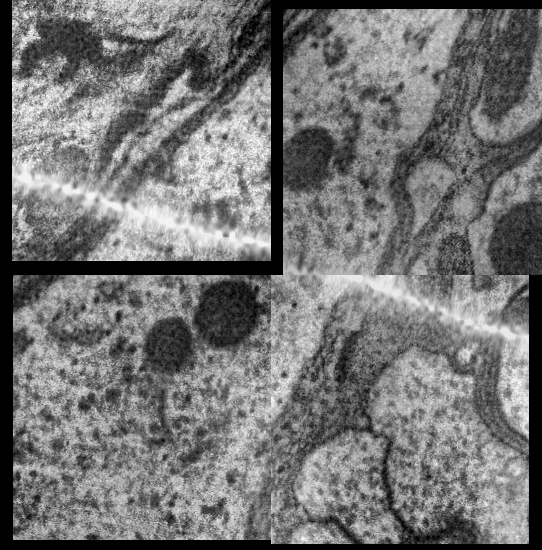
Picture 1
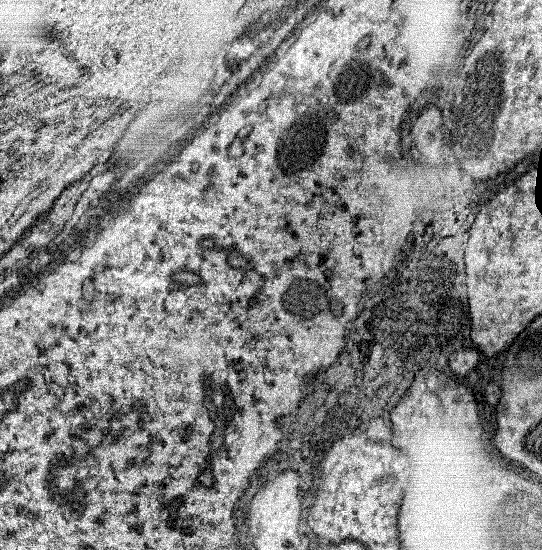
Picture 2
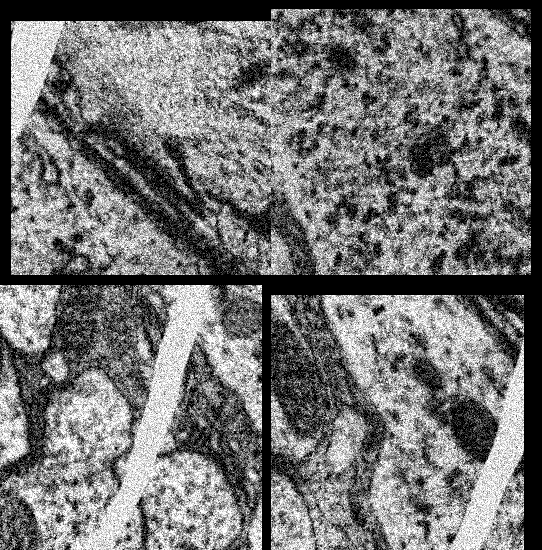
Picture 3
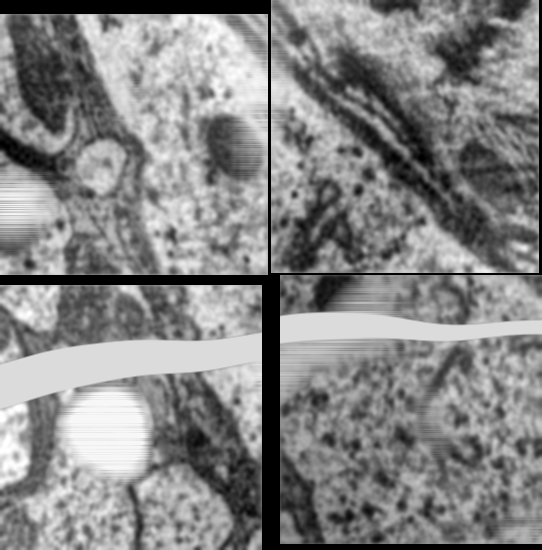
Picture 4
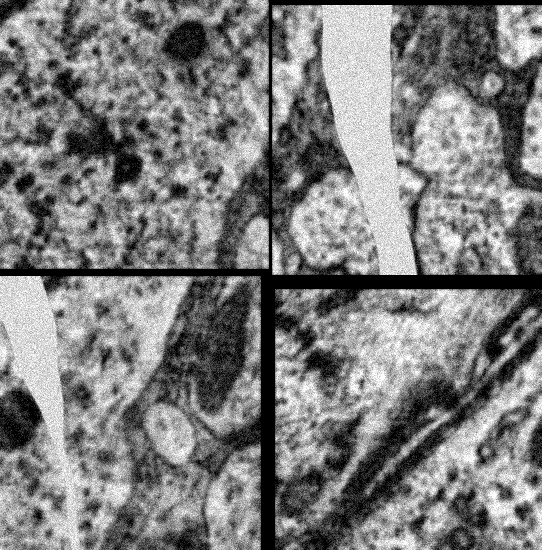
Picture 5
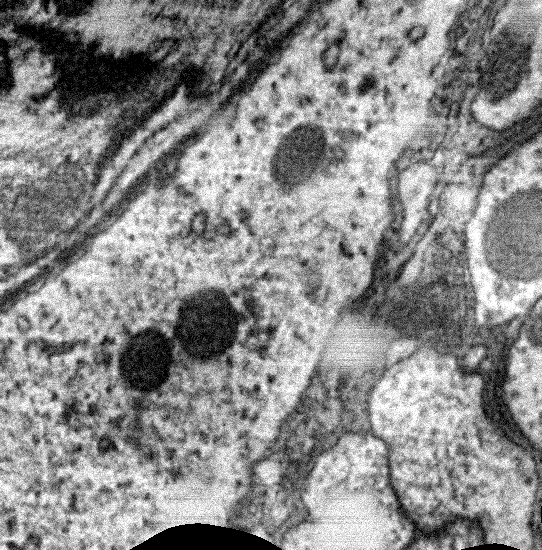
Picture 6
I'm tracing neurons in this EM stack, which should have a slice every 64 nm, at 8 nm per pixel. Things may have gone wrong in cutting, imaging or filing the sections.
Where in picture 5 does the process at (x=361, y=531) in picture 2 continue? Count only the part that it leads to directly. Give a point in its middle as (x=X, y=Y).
(x=338, y=224)

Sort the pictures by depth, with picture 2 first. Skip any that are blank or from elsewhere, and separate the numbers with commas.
2, 3, 5, 4, 1, 6

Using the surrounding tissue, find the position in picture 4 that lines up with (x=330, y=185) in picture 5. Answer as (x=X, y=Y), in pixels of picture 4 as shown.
(x=186, y=481)

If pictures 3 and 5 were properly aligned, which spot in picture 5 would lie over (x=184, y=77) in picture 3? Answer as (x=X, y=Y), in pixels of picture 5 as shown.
(x=369, y=343)

